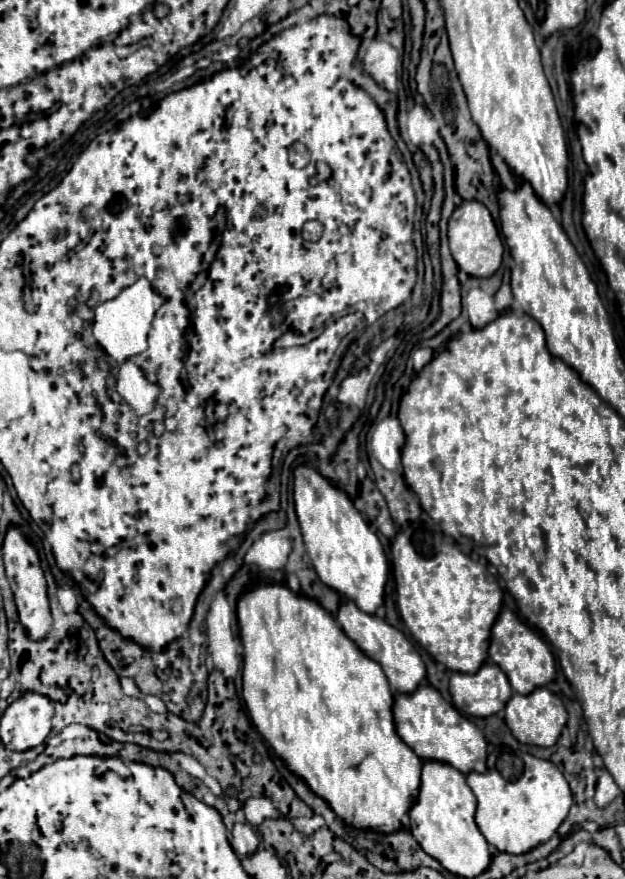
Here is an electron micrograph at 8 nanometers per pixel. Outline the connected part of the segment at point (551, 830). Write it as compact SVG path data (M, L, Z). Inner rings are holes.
M519 753L519 763L511 763L511 755L497 755L489 761L487 773L469 773L467 783L477 797L475 821L487 843L501 853L521 855L549 841L573 805L563 773L553 763L527 753Z

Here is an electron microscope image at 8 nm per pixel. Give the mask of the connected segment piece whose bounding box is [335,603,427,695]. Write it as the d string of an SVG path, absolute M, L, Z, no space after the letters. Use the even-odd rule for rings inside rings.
M343 603L341 609L337 611L335 619L341 625L343 633L351 639L351 643L357 649L361 649L369 659L377 661L383 667L393 693L407 695L407 693L417 691L421 685L425 685L425 675L427 675L425 663L415 653L415 649L411 647L411 643L403 637L403 633L399 629L395 629L393 625L385 623L383 619L379 619L375 615L367 615L363 611L359 611L357 605L353 605L353 603Z

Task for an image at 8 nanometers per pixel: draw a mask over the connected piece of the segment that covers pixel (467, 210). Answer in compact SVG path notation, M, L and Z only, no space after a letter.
M467 201L459 205L449 221L449 249L459 265L461 271L465 271L471 277L491 277L503 261L503 243L499 237L499 231L495 227L495 221L489 213L489 209L479 201Z

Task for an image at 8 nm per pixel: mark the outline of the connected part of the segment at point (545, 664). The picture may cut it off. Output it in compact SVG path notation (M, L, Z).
M503 611L493 625L491 659L505 671L513 691L519 695L529 695L531 691L551 683L555 677L555 657L551 647L541 637L537 637L525 623L521 623L511 611Z

